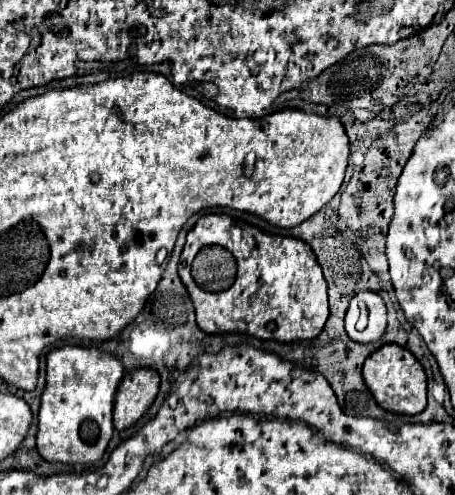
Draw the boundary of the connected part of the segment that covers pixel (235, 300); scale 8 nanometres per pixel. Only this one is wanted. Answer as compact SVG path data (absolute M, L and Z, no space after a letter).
M210 214L202 216L196 226L192 228L192 234L186 238L186 246L182 250L182 262L184 266L190 266L198 250L206 244L218 244L228 248L238 262L238 276L236 282L226 292L204 292L198 284L184 284L190 300L196 308L196 322L198 326L208 334L218 332L246 332L260 340L278 340L278 342L294 342L294 340L310 340L316 338L322 332L322 326L328 318L328 292L326 292L326 280L322 274L322 268L312 252L312 248L298 238L292 236L274 236L260 232L254 226L238 224L228 214Z

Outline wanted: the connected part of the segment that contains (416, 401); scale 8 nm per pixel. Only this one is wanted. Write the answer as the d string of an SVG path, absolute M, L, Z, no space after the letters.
M384 344L376 350L376 354L370 354L370 358L364 362L362 374L376 402L384 410L414 416L426 408L426 374L422 364L414 358L414 354L408 348L398 344Z

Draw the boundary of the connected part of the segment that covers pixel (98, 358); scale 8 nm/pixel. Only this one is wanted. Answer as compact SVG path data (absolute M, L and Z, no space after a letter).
M64 344L54 348L46 356L46 386L42 392L42 404L38 412L38 434L36 434L36 448L48 462L62 462L62 464L94 464L102 458L114 426L112 426L112 404L116 396L116 388L124 376L122 362L100 348L86 348L76 344Z

